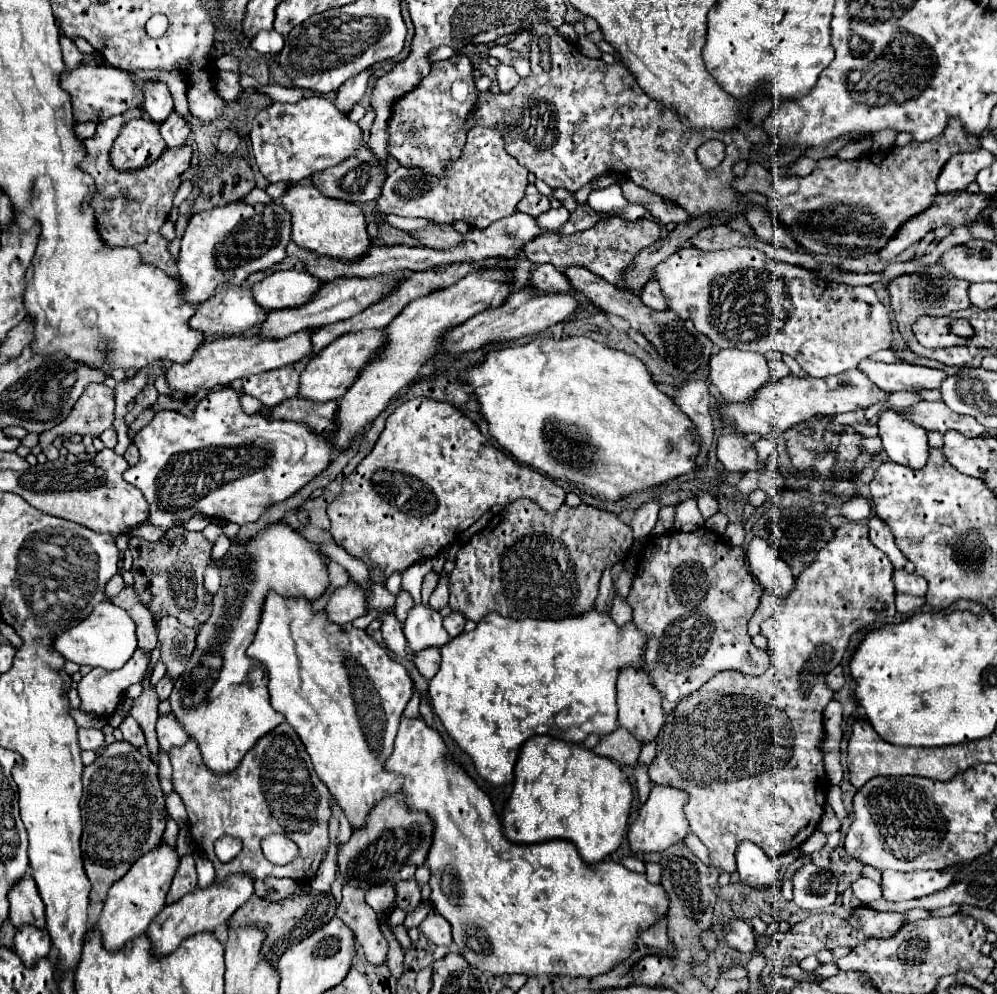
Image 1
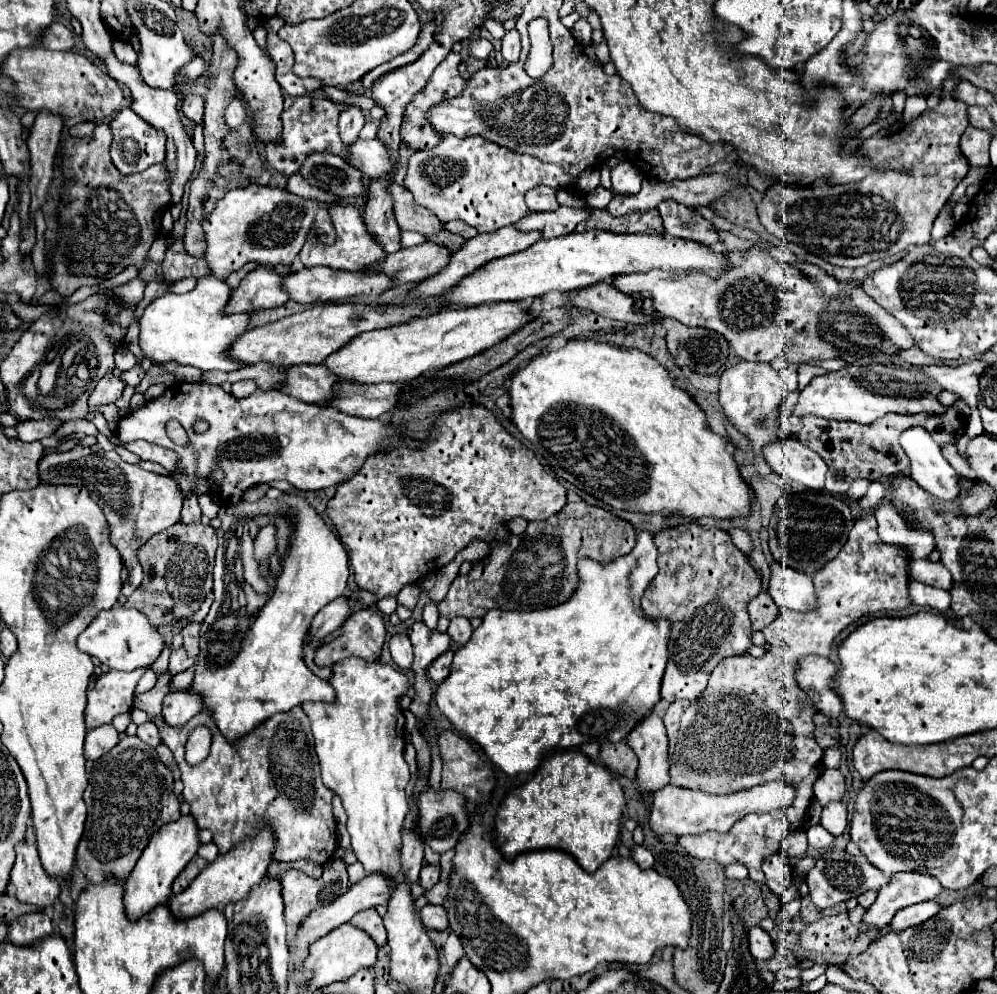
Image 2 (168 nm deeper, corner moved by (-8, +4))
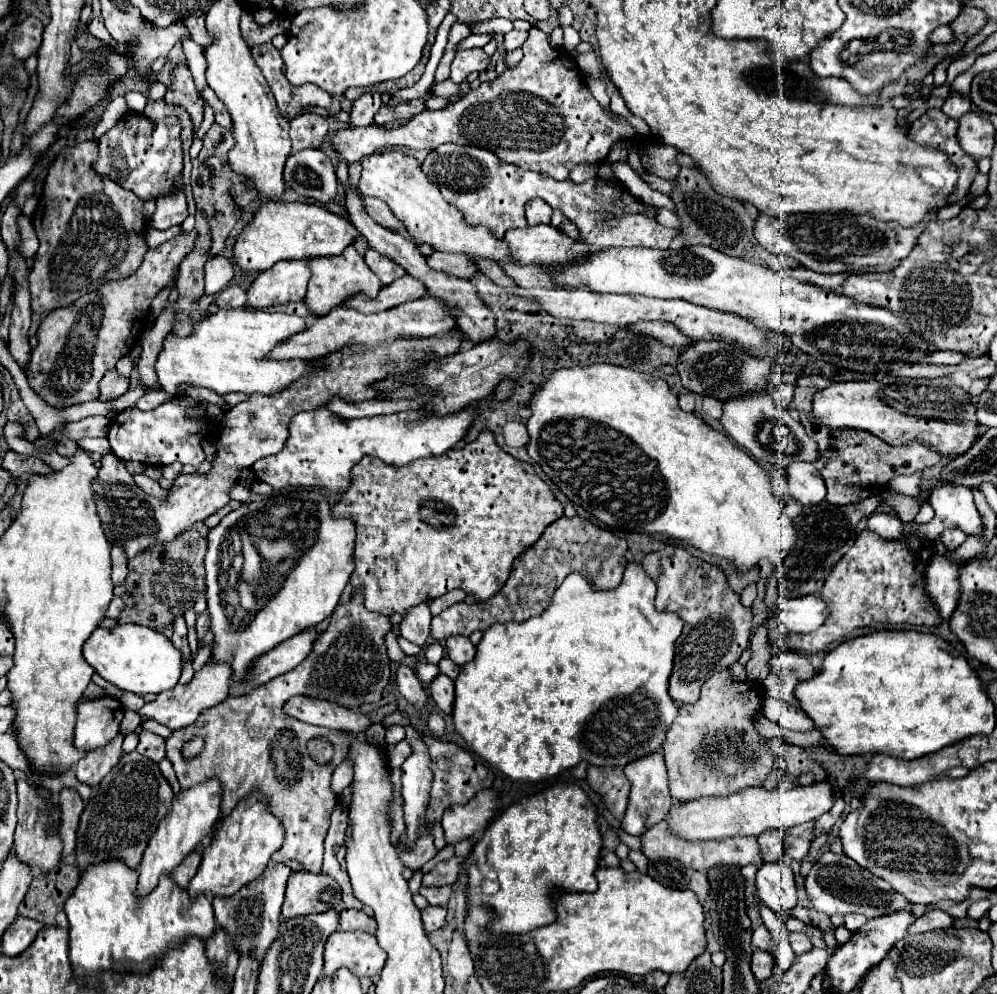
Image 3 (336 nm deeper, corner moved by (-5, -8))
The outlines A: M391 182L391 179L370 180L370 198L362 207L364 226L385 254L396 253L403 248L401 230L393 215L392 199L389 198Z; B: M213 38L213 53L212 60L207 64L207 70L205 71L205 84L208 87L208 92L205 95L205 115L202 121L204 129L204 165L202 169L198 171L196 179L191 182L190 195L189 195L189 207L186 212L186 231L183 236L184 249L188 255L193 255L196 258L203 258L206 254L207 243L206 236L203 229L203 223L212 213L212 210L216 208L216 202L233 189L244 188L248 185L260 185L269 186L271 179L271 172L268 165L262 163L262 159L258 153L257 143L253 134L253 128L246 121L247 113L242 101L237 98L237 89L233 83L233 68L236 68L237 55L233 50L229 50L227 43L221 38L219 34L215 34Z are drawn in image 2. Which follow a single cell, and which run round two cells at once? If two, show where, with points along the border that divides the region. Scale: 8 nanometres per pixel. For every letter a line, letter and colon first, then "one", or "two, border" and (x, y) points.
A: one
B: two, border (236, 98), (224, 108), (224, 119), (232, 127), (245, 120)

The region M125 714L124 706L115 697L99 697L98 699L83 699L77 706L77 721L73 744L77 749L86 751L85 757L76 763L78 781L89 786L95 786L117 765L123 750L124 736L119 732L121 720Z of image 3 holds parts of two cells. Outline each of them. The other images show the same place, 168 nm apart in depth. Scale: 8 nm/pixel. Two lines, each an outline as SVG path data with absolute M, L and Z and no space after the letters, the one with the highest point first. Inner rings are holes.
M99 697L98 699L83 699L77 706L77 721L73 744L81 751L92 751L98 747L106 747L119 735L121 720L125 714L124 706L115 697Z
M119 734L106 747L98 747L85 753L85 757L76 763L78 781L89 786L95 786L117 765L123 750L124 736Z

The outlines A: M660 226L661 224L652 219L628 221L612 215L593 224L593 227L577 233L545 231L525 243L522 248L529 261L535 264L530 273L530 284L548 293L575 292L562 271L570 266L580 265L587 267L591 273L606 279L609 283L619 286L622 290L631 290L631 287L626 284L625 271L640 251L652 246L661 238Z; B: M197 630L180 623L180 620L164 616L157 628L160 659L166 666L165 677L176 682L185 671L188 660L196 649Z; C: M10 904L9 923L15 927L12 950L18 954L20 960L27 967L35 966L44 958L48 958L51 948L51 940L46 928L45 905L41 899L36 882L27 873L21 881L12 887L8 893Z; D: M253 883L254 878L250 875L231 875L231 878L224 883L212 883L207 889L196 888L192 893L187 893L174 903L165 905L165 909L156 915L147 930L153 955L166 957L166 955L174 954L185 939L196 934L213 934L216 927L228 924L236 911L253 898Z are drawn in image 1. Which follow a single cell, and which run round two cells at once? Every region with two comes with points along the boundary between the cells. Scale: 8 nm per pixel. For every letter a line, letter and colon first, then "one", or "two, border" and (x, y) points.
A: two, border (535, 264), (551, 263), (561, 271)
B: one
C: two, border (44, 929), (33, 925), (22, 925), (15, 930)
D: one

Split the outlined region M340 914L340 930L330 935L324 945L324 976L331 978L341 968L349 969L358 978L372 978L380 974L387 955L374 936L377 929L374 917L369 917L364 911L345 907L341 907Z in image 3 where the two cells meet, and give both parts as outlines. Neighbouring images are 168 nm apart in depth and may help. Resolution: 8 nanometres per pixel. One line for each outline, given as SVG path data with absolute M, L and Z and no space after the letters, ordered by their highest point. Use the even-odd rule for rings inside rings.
M341 907L340 914L339 929L341 931L363 931L369 933L369 935L374 935L374 933L376 933L377 923L374 917L369 917L364 911L355 908L348 909Z
M339 930L330 935L324 945L324 976L331 978L336 971L346 968L358 978L372 978L380 974L386 960L386 951L379 946L374 935L369 935L363 931L346 932Z

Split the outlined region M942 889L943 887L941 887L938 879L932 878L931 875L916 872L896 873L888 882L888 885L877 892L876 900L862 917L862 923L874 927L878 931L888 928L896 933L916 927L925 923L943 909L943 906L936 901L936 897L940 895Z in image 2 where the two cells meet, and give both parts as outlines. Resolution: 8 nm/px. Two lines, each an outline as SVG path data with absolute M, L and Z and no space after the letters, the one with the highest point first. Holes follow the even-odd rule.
M916 872L896 873L888 885L877 892L876 900L862 917L862 923L882 931L891 926L896 912L924 901L936 900L942 889L938 879L931 875Z
M936 900L924 901L924 903L918 903L916 906L905 907L904 910L896 912L888 929L896 933L904 932L905 929L925 923L931 917L937 915L941 909L943 909L943 906Z

